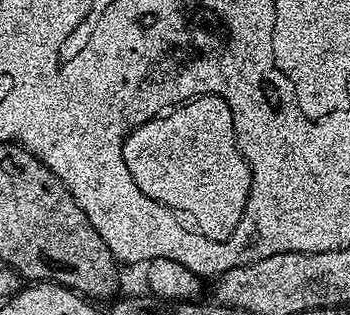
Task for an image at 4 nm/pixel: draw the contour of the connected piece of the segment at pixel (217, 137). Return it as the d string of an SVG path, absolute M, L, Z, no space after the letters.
M195 97L194 100L153 117L148 123L132 130L124 143L124 163L128 163L128 175L132 175L138 192L148 195L151 203L157 203L179 215L187 213L195 221L193 224L196 226L197 232L203 233L208 239L227 241L232 235L232 231L236 231L236 227L244 215L244 207L248 203L248 195L250 194L250 165L244 159L244 155L238 146L238 140L234 134L234 124L232 123L232 111L228 111L228 103L224 103L222 97Z

